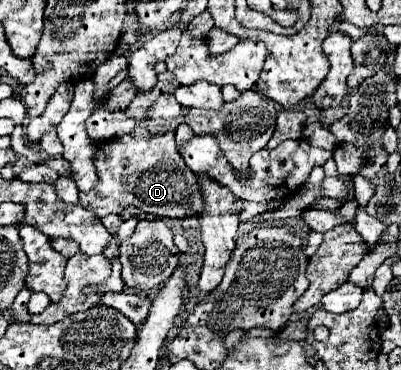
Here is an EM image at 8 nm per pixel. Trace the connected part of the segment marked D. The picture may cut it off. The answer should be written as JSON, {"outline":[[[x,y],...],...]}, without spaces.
{"outline":[[[137,125],[123,137],[117,135],[111,141],[101,141],[97,143],[95,167],[99,185],[91,193],[79,193],[79,201],[81,207],[99,219],[109,213],[119,215],[127,207],[135,207],[133,213],[139,217],[187,217],[199,213],[199,205],[203,203],[199,185],[195,185],[195,173],[183,165],[177,153],[173,131],[151,135],[143,125]]]}

